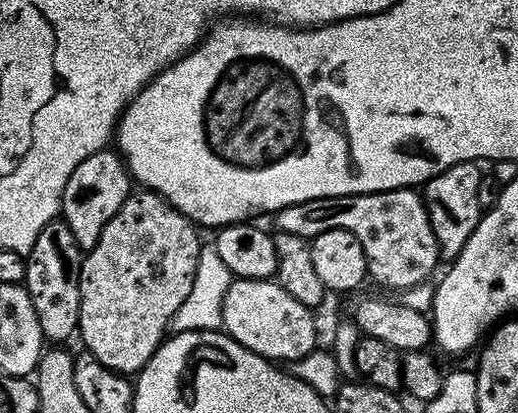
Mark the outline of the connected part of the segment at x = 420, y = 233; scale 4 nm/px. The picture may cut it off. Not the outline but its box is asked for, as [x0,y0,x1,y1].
[275,188,439,291]

